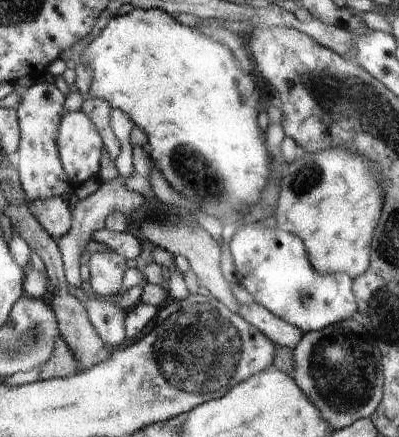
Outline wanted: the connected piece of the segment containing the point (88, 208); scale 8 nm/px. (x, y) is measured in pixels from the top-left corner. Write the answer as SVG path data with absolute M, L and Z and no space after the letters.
M120 175L109 182L103 182L101 187L88 198L75 200L74 205L71 207L72 226L67 234L56 240L60 253L63 255L65 280L67 280L69 287L79 288L85 286L81 281L81 275L79 275L81 264L85 260L82 253L87 243L92 240L93 232L105 227L105 218L115 211L121 212L125 216L135 214L135 210L139 210L141 204L145 201L144 196L139 192L125 188L124 179Z

